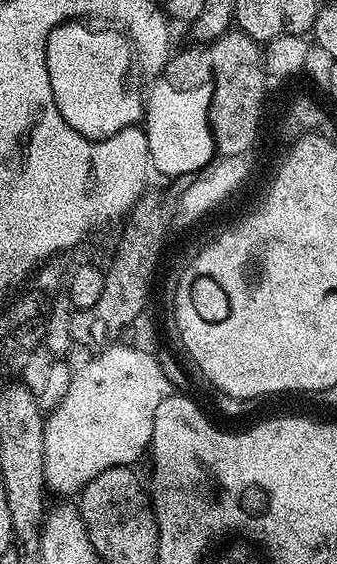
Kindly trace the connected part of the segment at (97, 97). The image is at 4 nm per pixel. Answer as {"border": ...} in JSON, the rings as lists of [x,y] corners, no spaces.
{"border":[[[63,21],[49,31],[45,41],[47,77],[51,81],[53,96],[57,98],[57,106],[65,120],[84,138],[104,141],[110,135],[118,135],[120,131],[140,124],[143,119],[142,102],[137,102],[125,81],[133,51],[129,48],[128,41],[115,31],[100,31],[97,27],[73,22]]]}

